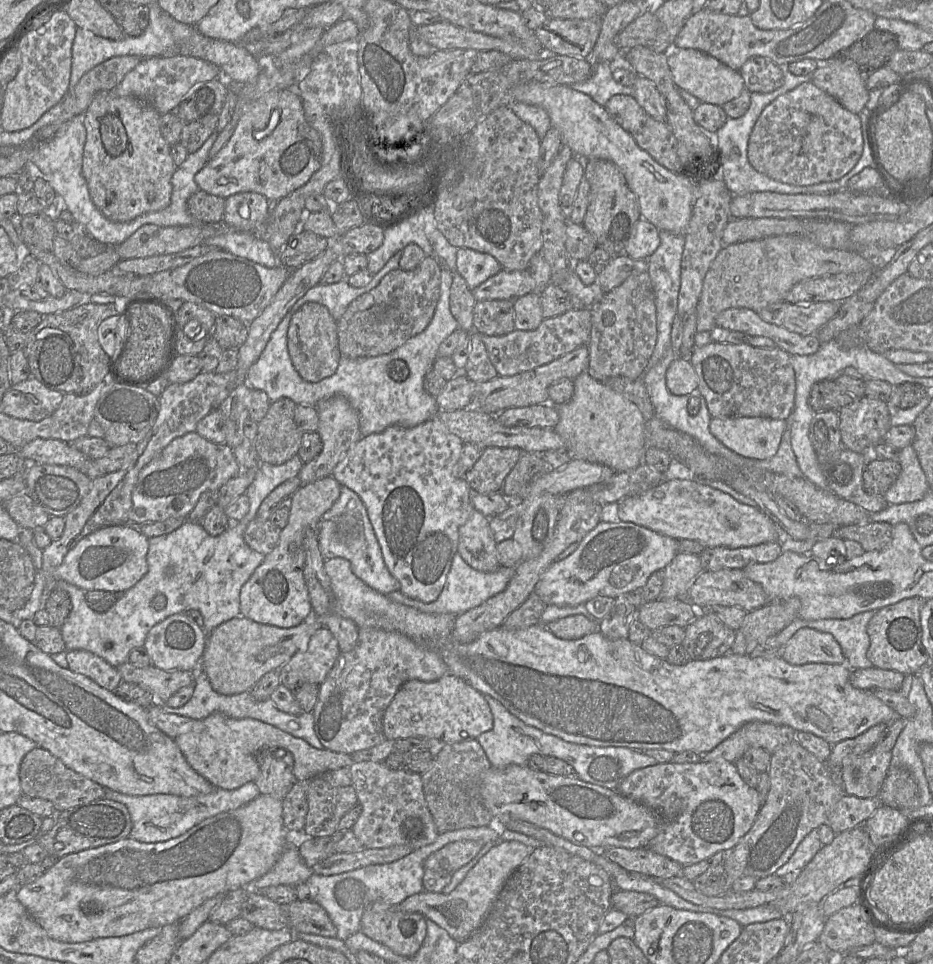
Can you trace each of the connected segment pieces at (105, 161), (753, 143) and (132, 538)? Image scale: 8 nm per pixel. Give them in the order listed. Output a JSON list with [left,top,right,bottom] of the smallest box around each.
[[82,91,177,222],[748,81,863,186],[54,524,148,592]]

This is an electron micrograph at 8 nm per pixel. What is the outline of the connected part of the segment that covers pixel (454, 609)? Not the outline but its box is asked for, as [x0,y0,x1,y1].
[386,552,515,615]

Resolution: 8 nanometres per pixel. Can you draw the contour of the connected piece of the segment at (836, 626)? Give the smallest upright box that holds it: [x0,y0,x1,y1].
[776,610,875,669]

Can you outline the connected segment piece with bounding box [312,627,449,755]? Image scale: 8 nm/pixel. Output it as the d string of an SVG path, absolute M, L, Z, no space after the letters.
M358 627L354 648L339 654L327 677L319 685L317 703L312 711L315 734L325 749L348 755L381 744L386 740L383 716L398 689L410 680L432 682L448 673L448 667L438 653L421 646L410 637L396 631Z

